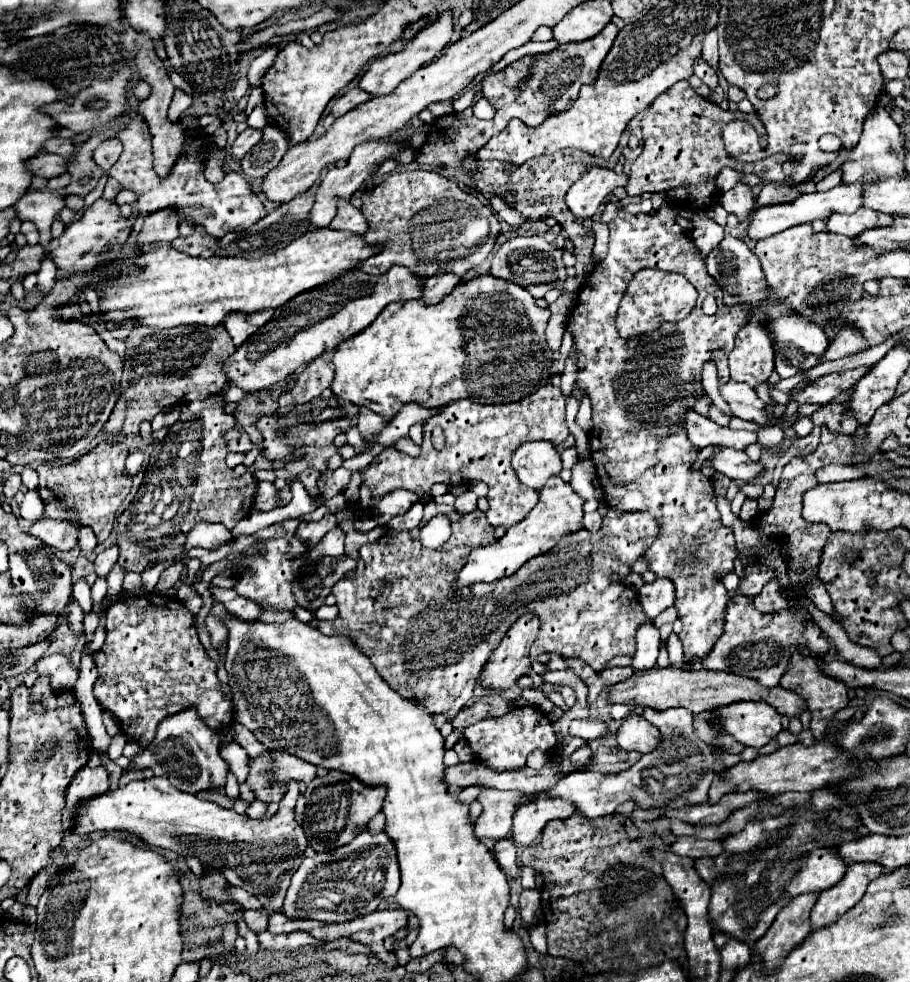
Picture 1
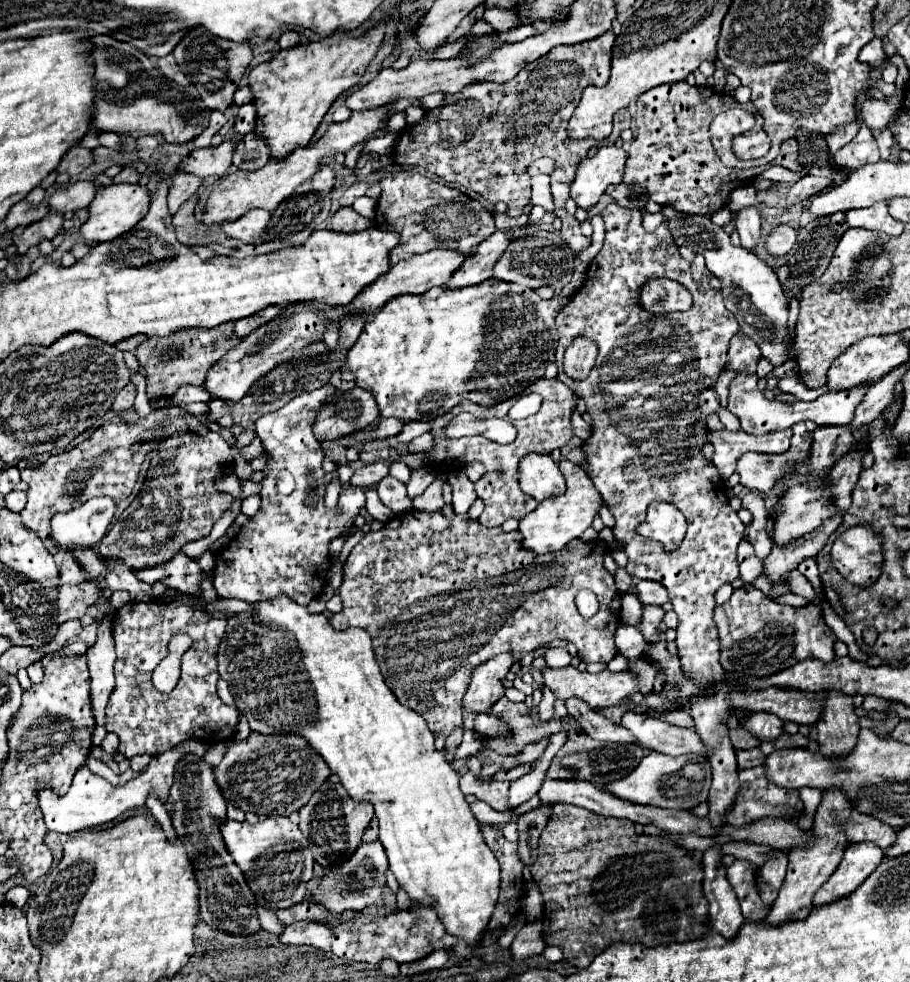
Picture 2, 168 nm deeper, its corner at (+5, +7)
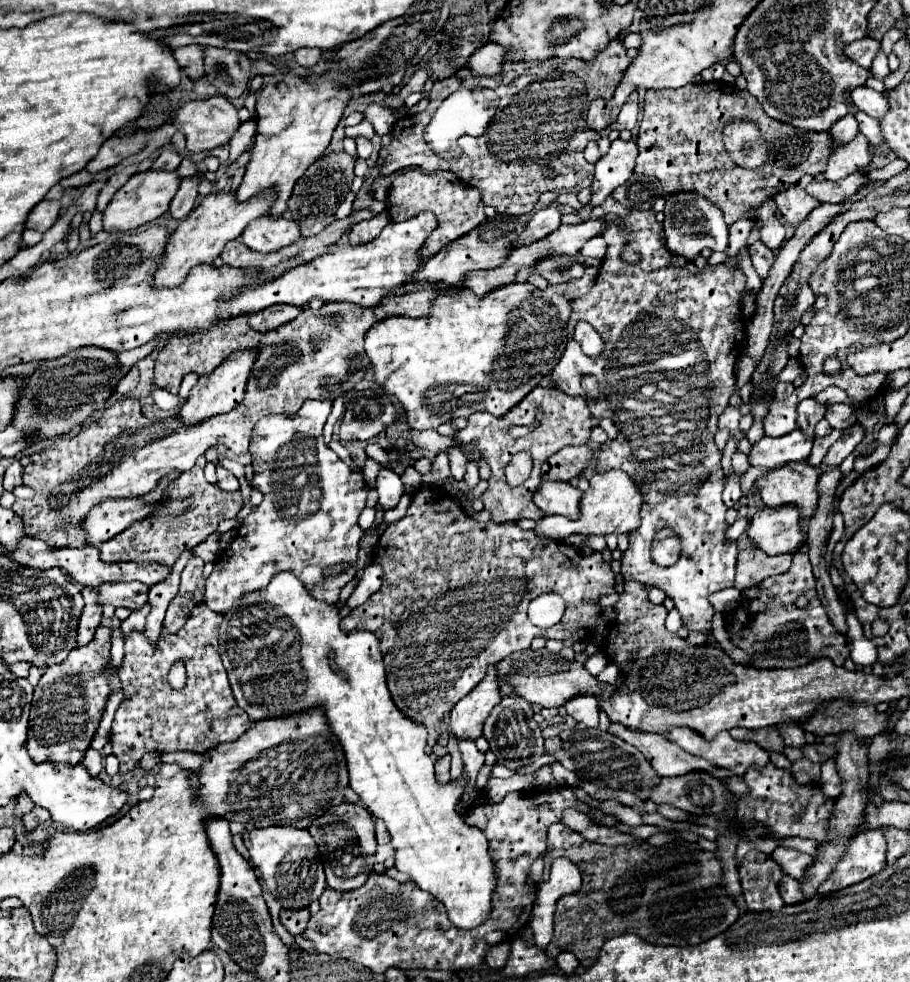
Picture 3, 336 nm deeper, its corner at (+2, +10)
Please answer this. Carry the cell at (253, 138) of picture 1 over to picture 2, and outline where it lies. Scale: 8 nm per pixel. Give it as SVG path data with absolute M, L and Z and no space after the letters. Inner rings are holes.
M235 139L221 143L219 147L207 147L207 149L195 149L189 157L185 157L179 165L181 171L197 175L201 179L205 177L221 177L231 165L235 149Z

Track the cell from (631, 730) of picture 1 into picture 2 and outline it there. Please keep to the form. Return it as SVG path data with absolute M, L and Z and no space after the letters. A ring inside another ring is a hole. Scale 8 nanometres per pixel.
M625 713L621 725L627 727L637 737L639 745L647 749L653 749L665 755L695 753L695 755L709 759L709 751L693 727L691 729L675 727L661 719L643 717L639 713Z

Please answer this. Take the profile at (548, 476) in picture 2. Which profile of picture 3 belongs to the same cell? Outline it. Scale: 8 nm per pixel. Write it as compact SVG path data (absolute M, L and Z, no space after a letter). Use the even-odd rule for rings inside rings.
M542 480L534 492L534 504L544 514L562 514L566 518L578 518L578 504L582 490L564 480Z

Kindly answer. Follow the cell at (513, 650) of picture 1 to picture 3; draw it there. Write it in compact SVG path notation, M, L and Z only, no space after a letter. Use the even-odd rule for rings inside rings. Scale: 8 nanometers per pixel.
M490 666L486 676L470 694L466 694L450 710L450 732L456 738L476 740L482 734L482 724L490 716L490 710L502 700L496 666Z

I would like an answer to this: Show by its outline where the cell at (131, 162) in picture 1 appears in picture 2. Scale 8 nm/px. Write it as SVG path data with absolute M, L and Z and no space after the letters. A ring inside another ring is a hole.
M253 209L247 215L243 215L239 221L221 225L225 235L239 239L243 243L263 243L267 239L271 213L263 209Z

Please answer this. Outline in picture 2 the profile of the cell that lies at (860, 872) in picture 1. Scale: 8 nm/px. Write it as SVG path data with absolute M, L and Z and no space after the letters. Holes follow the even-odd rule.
M869 841L863 843L851 843L845 849L843 861L833 873L833 877L827 879L825 885L821 885L813 897L813 905L829 905L841 897L847 897L853 893L883 861L883 851Z

